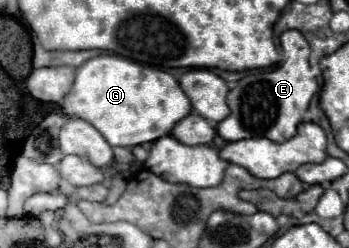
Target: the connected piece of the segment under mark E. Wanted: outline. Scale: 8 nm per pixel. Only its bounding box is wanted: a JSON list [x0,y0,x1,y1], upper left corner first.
[216,30,318,144]

